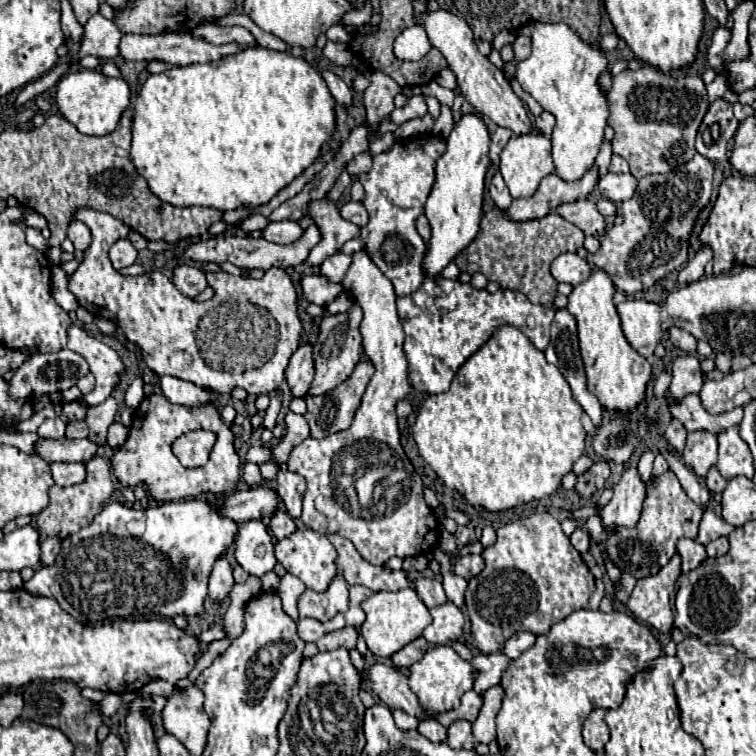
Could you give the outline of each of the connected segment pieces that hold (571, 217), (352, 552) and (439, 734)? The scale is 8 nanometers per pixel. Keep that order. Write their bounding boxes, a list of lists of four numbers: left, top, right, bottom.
[[556,198,606,238],[326,534,412,592],[418,720,446,742]]

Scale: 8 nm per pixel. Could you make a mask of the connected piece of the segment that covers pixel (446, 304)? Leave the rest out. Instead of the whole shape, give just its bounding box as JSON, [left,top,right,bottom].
[396,276,555,394]

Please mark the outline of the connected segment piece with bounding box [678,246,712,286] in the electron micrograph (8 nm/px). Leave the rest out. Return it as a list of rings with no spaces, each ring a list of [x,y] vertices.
[[[702,246],[702,248],[696,252],[696,256],[680,270],[680,274],[678,274],[678,286],[684,286],[684,284],[688,284],[688,282],[694,282],[694,280],[702,278],[708,260],[712,260],[712,250],[706,248],[706,246]]]

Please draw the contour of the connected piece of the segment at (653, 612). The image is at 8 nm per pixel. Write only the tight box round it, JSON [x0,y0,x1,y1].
[628,554,682,632]

